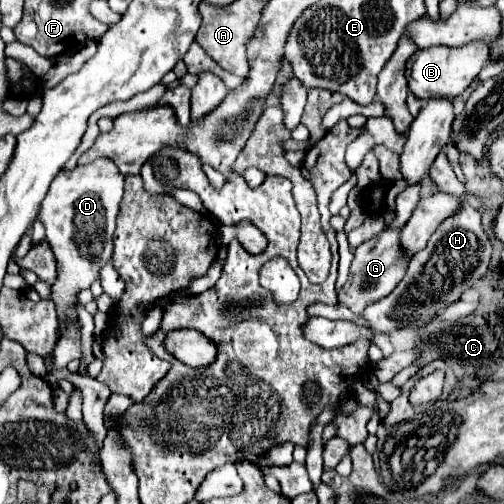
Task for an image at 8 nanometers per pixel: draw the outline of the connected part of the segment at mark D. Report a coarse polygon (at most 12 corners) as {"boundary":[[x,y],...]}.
{"boundary":[[108,158],[62,170],[40,222],[74,302],[112,256],[124,176]]}

